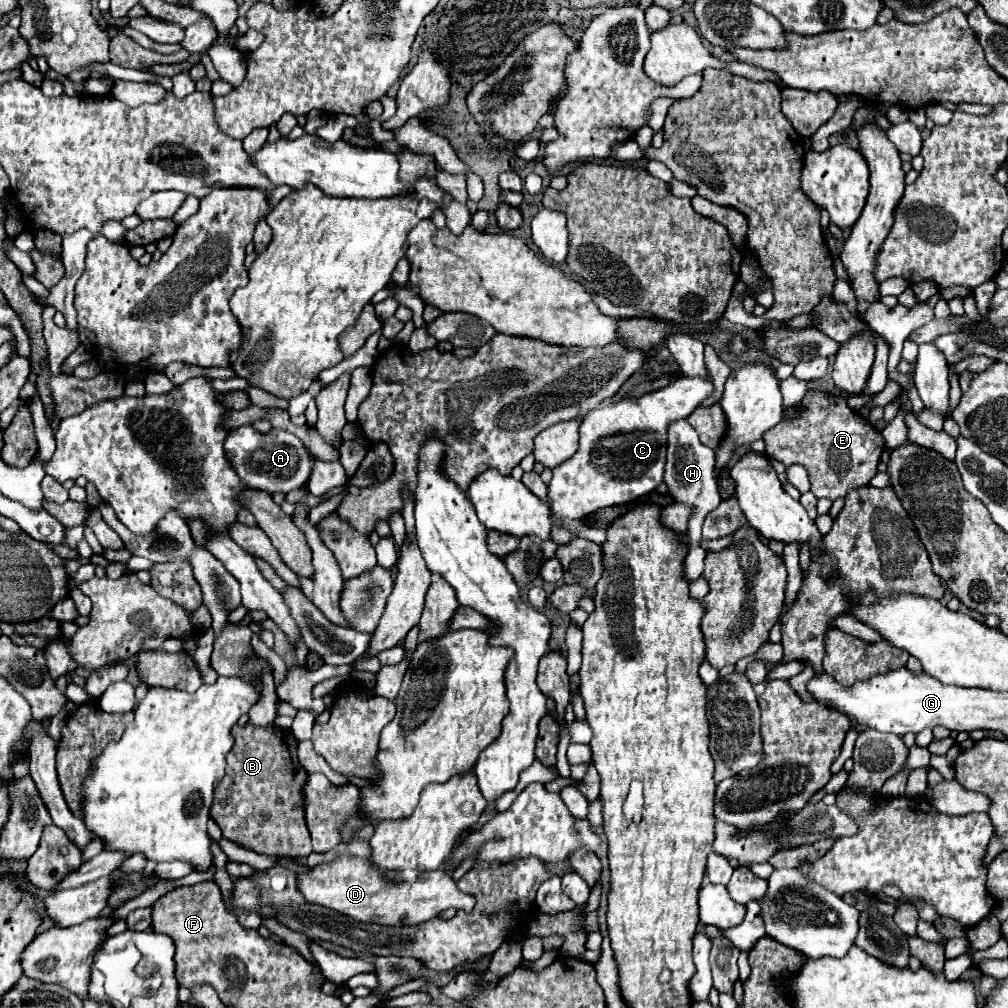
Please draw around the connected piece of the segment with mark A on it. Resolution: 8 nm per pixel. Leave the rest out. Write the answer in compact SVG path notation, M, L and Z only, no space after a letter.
M238 427L228 435L224 447L242 483L250 489L260 489L270 495L276 491L288 493L292 489L298 489L308 479L308 449L296 435L288 431L270 429L268 433L258 433L254 427Z

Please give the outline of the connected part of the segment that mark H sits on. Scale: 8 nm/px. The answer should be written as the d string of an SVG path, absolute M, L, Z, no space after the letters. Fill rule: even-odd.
M678 419L678 423L672 423L672 427L668 427L668 447L666 449L668 449L668 461L666 461L664 483L668 485L668 493L674 497L674 501L688 503L694 507L694 513L692 513L690 523L688 523L688 533L686 533L688 541L690 541L689 551L684 560L684 575L688 581L694 581L704 571L706 551L700 547L702 521L722 501L718 487L716 487L716 473L714 473L716 457L714 457L714 451L710 447L700 443L696 429L686 419Z

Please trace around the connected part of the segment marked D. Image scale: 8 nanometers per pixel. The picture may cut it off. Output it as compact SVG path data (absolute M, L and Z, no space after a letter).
M336 857L330 863L312 867L308 875L298 877L298 887L304 899L318 903L322 907L334 909L364 923L380 925L416 925L438 917L442 911L454 907L462 911L472 911L476 899L456 887L456 881L444 869L428 871L424 879L414 879L412 883L388 883L372 871L372 863L362 857Z

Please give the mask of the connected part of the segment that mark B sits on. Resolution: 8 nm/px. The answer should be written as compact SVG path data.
M274 725L268 727L234 727L232 729L234 747L226 755L226 775L214 789L214 805L210 809L212 819L220 825L222 837L244 845L256 853L264 855L284 855L284 857L308 857L312 853L310 833L304 821L304 801L302 801L302 787L306 783L306 771L300 767L296 759L296 745L290 729L280 729Z

